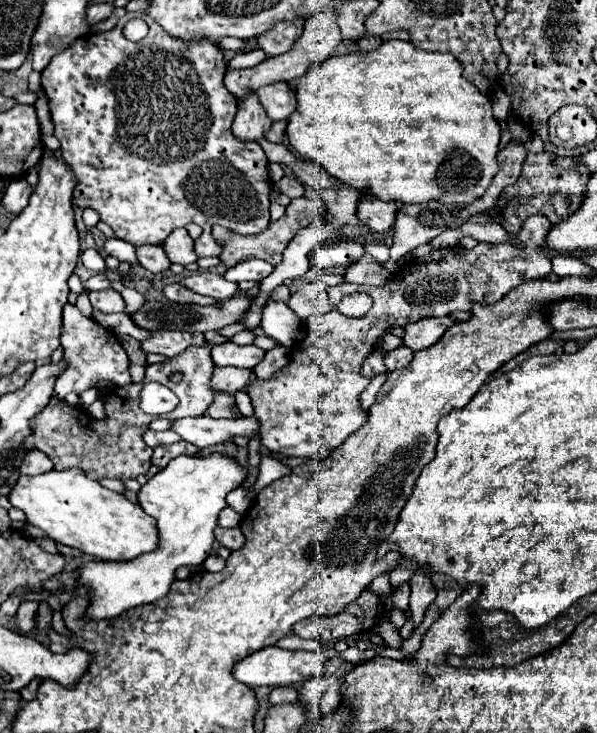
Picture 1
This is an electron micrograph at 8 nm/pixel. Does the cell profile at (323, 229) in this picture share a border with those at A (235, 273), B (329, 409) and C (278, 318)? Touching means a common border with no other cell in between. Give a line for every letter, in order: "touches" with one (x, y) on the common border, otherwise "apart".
A: touches (267, 275)
B: apart
C: touches (262, 312)

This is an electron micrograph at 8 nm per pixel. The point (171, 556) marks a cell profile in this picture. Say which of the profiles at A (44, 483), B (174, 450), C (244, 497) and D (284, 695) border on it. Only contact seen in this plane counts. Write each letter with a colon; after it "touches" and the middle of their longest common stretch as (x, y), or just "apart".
A: touches (144, 552)
B: touches (177, 457)
C: touches (229, 492)
D: apart

